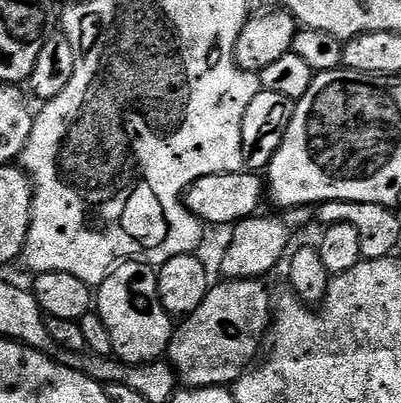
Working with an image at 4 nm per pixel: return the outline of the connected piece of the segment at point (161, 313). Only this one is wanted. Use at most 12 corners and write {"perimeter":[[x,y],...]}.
{"perimeter":[[123,262],[96,288],[114,356],[161,361],[176,331],[158,273]]}

